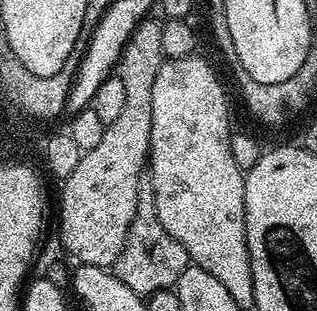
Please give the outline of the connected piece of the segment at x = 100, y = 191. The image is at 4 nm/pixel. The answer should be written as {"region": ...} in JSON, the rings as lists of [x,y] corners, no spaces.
{"region":[[[141,21],[131,32],[126,46],[122,50],[119,63],[119,77],[123,80],[123,88],[127,88],[127,104],[123,104],[123,112],[103,132],[103,140],[95,144],[95,148],[84,151],[79,165],[71,176],[60,183],[61,186],[61,228],[59,235],[64,246],[64,253],[82,266],[112,267],[123,252],[125,241],[129,235],[131,224],[137,215],[137,201],[143,175],[147,170],[149,145],[151,144],[151,100],[152,89],[155,88],[155,76],[159,76],[159,68],[163,61],[163,25],[160,21]]]}

